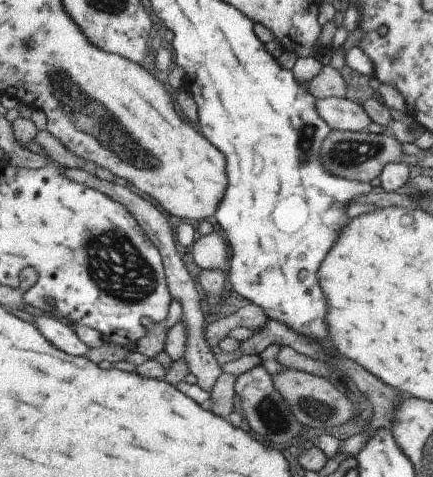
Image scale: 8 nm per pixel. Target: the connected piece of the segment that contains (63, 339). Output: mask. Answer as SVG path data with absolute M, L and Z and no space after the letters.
M41 315L34 318L34 323L39 330L49 339L57 348L69 352L69 354L77 354L77 356L86 356L91 350L75 331L73 326L65 324L59 317L53 315Z

